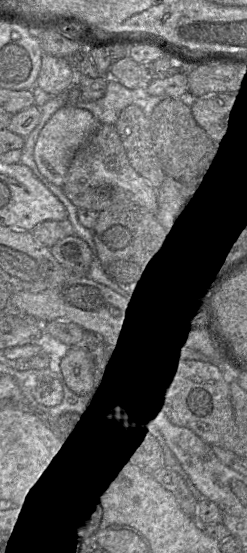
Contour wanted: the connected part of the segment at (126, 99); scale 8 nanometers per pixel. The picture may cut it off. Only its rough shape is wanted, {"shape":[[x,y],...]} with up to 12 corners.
{"shape":[[108,78],[104,95],[74,107],[89,111],[99,124],[115,125],[136,105],[150,117],[167,97],[128,89]]}

